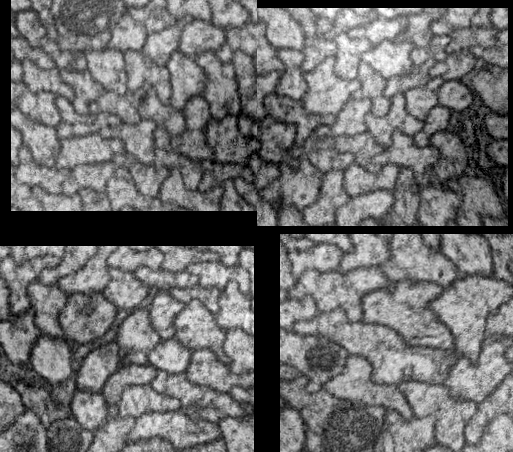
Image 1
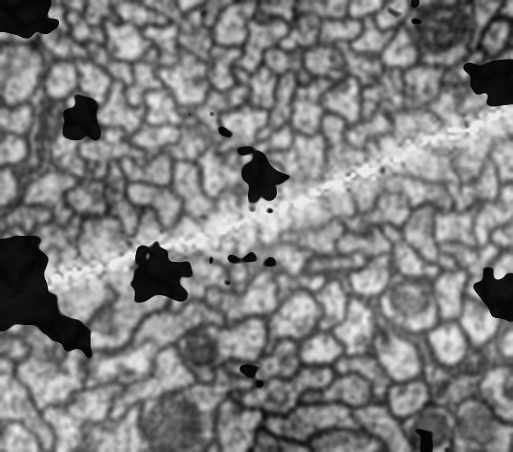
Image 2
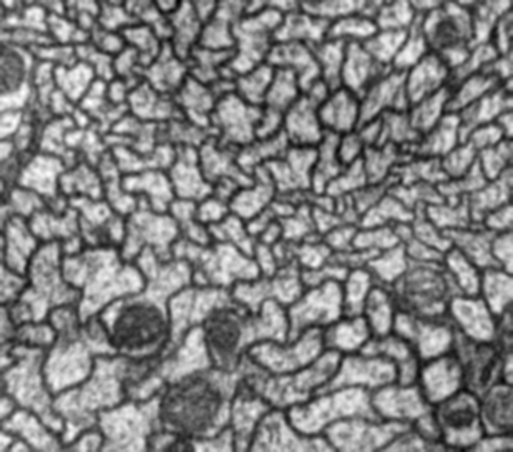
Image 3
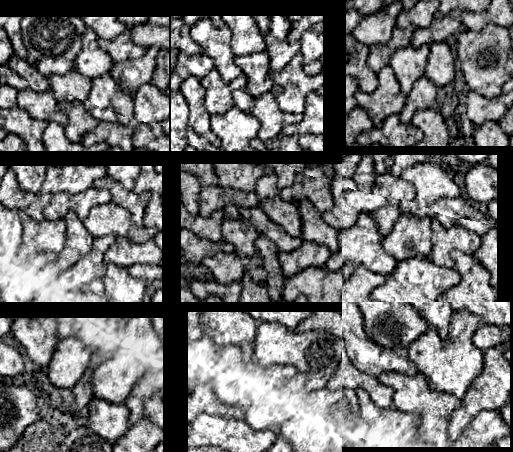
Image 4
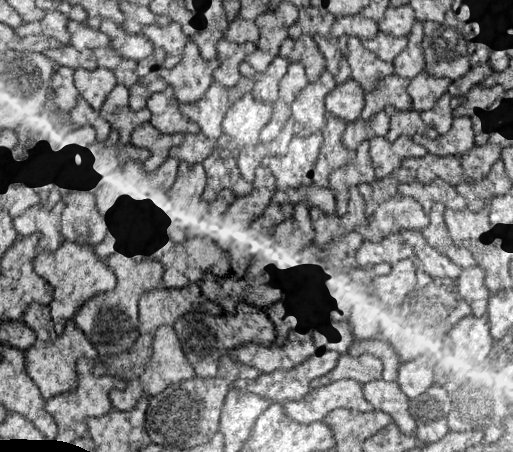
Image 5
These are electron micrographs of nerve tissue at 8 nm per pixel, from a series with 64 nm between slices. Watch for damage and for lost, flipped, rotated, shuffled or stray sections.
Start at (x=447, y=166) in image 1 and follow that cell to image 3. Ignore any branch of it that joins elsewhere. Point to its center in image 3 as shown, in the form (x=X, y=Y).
(x=51, y=139)

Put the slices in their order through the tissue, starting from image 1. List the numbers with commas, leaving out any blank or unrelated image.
1, 2, 4, 5, 3

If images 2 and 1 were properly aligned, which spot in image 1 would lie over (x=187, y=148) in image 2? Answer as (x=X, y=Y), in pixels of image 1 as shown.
(x=326, y=158)

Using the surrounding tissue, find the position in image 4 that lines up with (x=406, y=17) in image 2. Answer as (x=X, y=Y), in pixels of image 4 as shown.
(x=90, y=27)

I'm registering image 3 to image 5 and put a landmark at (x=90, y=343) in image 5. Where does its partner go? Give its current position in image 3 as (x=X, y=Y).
(x=111, y=343)

